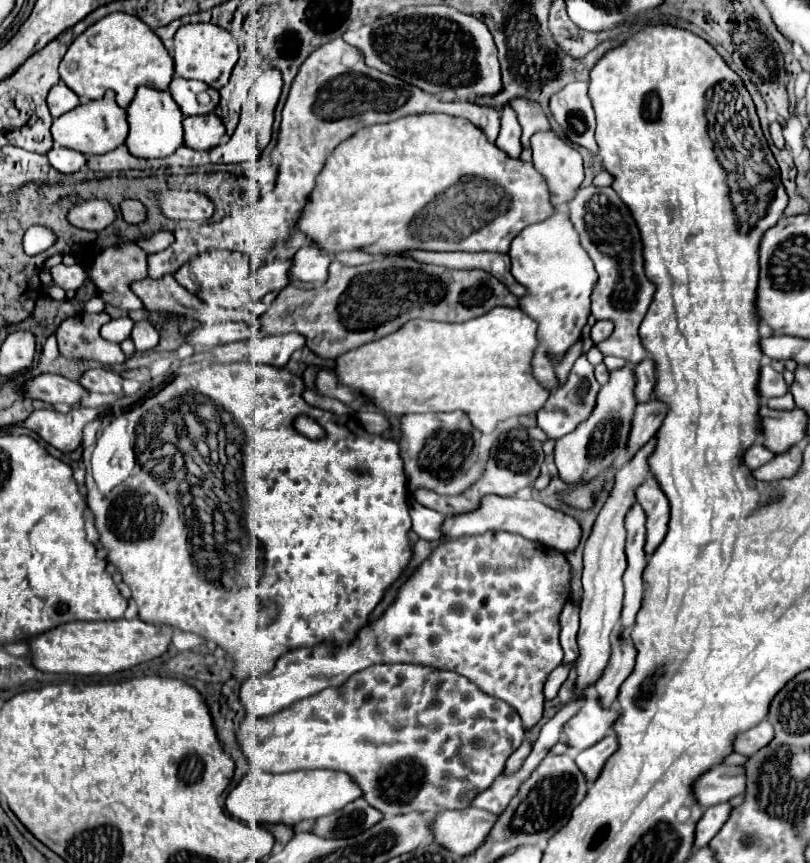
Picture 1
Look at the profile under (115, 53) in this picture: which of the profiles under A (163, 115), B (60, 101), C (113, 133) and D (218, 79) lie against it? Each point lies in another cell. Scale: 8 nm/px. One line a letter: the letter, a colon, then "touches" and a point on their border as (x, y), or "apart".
A: touches (146, 87)
B: touches (72, 90)
C: touches (104, 96)
D: touches (173, 66)

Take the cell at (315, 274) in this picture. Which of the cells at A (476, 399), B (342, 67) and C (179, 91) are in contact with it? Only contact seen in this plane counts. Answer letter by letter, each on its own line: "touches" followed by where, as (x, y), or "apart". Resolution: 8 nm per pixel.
A: apart
B: touches (298, 250)
C: apart

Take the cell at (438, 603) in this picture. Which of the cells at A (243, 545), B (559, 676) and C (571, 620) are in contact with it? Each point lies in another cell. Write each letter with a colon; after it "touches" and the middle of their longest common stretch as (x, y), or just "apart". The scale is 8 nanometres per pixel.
A: touches (301, 647)
B: touches (546, 680)
C: touches (560, 631)

